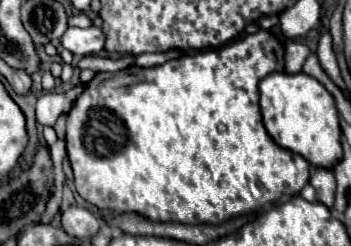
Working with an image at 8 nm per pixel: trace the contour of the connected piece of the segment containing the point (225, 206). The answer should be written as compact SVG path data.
M259 30L255 34L249 34L237 42L229 42L227 46L219 46L215 50L203 50L197 52L195 56L179 56L175 60L169 60L161 66L153 68L139 68L131 66L125 72L99 72L95 78L85 84L83 92L79 98L73 102L73 108L67 114L67 152L69 160L73 166L75 174L75 188L81 198L87 202L95 204L101 210L113 210L117 214L121 212L137 212L149 220L155 222L183 222L183 224L221 224L225 218L241 216L253 210L263 208L265 204L271 204L279 200L281 196L293 196L299 194L301 188L309 182L311 168L309 162L281 146L275 144L275 140L267 134L263 122L261 122L261 110L259 110L259 90L257 84L261 78L265 78L271 72L281 72L283 70L283 44L269 32L269 30Z

